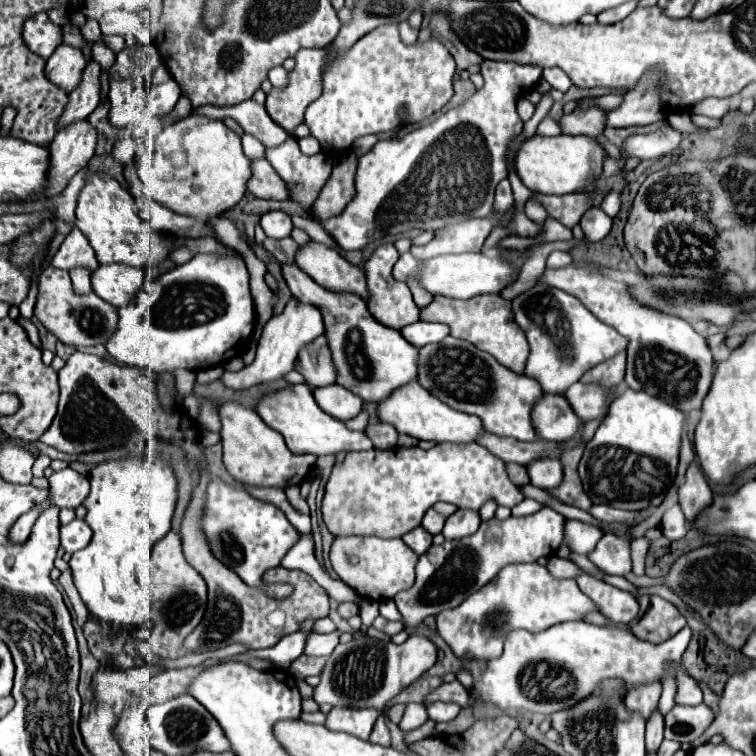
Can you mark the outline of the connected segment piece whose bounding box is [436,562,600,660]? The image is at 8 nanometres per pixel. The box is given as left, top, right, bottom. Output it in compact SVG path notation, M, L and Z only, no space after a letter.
M538 562L508 564L494 580L468 596L460 606L436 616L438 632L456 656L490 660L500 656L504 636L512 630L526 628L530 632L546 630L560 622L584 620L586 614L600 612L598 606L580 592L574 580L558 580Z

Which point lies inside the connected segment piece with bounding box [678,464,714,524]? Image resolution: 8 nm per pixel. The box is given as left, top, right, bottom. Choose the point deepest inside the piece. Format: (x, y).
(695, 495)

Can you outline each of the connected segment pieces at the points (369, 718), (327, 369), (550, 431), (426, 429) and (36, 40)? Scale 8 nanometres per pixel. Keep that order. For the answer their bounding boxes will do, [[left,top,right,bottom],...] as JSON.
[[326,708,380,740],[298,336,336,388],[532,394,584,442],[378,380,486,444],[22,12,62,58]]

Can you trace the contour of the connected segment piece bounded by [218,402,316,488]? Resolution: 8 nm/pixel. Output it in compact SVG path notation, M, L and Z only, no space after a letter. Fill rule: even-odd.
M226 402L218 408L218 416L222 420L222 446L224 446L224 464L232 478L252 486L280 486L286 488L290 484L302 484L304 476L314 470L316 456L312 454L292 454L284 444L282 434L264 424L264 420L250 408L240 402Z

